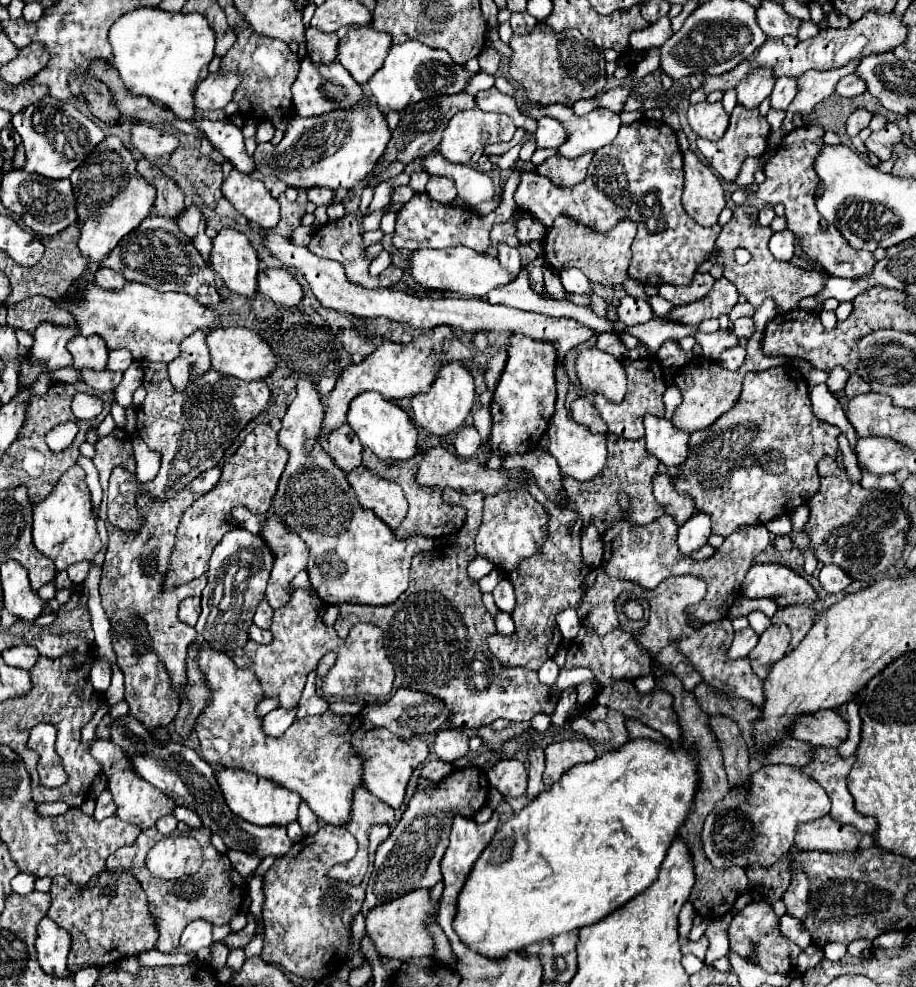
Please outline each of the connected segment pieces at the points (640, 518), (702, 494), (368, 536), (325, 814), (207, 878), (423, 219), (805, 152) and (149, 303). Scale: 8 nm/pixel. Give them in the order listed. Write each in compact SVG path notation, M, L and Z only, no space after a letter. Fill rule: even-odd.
M608 434L608 462L604 470L588 480L588 482L578 482L572 478L564 478L564 490L568 492L570 498L570 508L574 508L586 524L592 524L598 528L600 534L604 534L616 518L622 514L618 508L618 492L628 492L632 504L630 504L630 520L636 524L648 524L664 514L664 510L656 504L652 496L652 476L656 474L658 468L656 456L648 454L644 446L644 438L640 440L626 440L616 434Z
M786 364L786 366L776 366L776 368L768 368L768 370L762 370L762 372L748 372L748 376L744 378L744 384L742 384L742 394L736 402L736 406L732 406L732 410L728 410L726 414L722 414L712 426L704 428L704 430L698 430L698 432L692 432L690 434L690 458L686 460L686 464L682 466L680 474L674 476L674 488L682 494L690 494L692 500L694 500L694 506L696 506L696 512L704 512L712 518L712 534L720 534L720 536L728 536L732 534L738 526L744 526L744 524L766 524L770 522L772 518L778 518L778 516L790 516L800 504L804 504L812 494L816 494L818 490L818 472L816 472L816 464L818 460L824 456L824 454L830 454L834 456L838 452L838 438L840 430L836 426L830 426L830 424L824 424L820 420L816 420L814 412L812 412L812 406L810 406L810 398L808 398L808 384L806 384L806 378L802 376L802 372L792 366L792 364Z
M298 380L296 394L292 396L288 404L286 416L282 418L282 428L278 432L278 444L288 452L288 464L280 476L278 490L272 498L272 504L266 514L250 514L244 508L236 508L232 514L240 522L240 526L250 530L252 534L262 532L262 526L270 516L276 516L292 532L296 532L308 544L308 568L306 570L310 576L312 590L318 594L322 602L326 604L350 602L350 604L370 604L370 606L392 604L408 588L408 568L410 568L412 556L416 556L422 550L430 550L434 546L434 540L428 536L410 536L406 540L398 540L394 532L384 522L380 522L380 518L374 512L360 508L356 494L352 492L352 486L348 484L348 474L340 470L320 446L322 420L324 420L324 412L320 406L316 384L308 380ZM308 440L314 440L312 452L304 450Z
M198 646L198 668L204 674L206 686L212 692L212 700L204 706L204 710L198 716L196 722L196 734L200 738L202 758L210 764L220 764L222 768L236 768L236 770L248 770L260 778L266 778L278 786L284 786L288 790L294 790L302 796L302 800L310 806L310 810L326 824L342 826L350 820L350 804L352 804L352 790L360 784L362 774L362 762L358 756L352 756L350 752L350 718L334 716L332 712L326 712L322 716L306 716L302 720L294 720L288 732L284 732L280 738L268 738L262 732L262 724L254 708L262 700L262 688L256 680L254 672L236 668L232 658L224 652L216 652L208 646Z
M156 828L142 830L142 834L138 836L138 840L134 844L116 850L106 860L106 868L110 872L130 870L134 874L134 878L140 882L142 890L146 892L152 918L156 920L156 926L158 926L158 940L156 940L156 950L158 952L168 952L168 954L174 952L174 948L178 946L178 938L182 934L182 928L186 928L186 924L190 924L196 918L208 920L210 924L216 924L216 926L226 926L230 922L230 918L240 910L240 900L246 894L246 882L242 886L242 876L232 868L228 856L220 854L212 846L210 830L208 828L198 828L198 830L192 830L190 836L200 842L200 846L204 850L204 862L202 862L202 868L198 870L198 874L190 876L186 880L160 880L160 878L154 878L148 872L146 862L144 862L146 852L158 840L166 838Z
M515 170L509 177L503 189L502 204L486 214L480 216L476 212L472 212L472 208L460 208L454 204L440 204L436 200L430 200L430 196L426 192L412 196L412 200L408 200L400 210L398 210L398 218L396 218L396 230L394 230L394 238L392 244L394 248L406 248L406 250L416 250L416 248L448 248L448 246L468 246L480 254L486 254L490 248L490 230L496 224L508 222L512 218L512 210L516 208L512 194L520 182L522 170Z
M802 126L786 134L776 154L764 166L766 180L758 186L756 196L772 206L784 204L786 208L784 216L788 220L788 230L796 236L802 250L814 264L822 266L828 274L832 272L834 276L842 276L842 278L864 276L876 264L876 258L872 256L872 252L850 248L848 242L840 236L840 232L834 226L830 226L826 220L822 220L814 204L816 186L818 186L818 176L814 172L814 158L824 144L822 134L824 130L820 126Z
M126 282L124 290L122 292L110 292L110 290L104 290L96 284L90 284L82 290L82 302L78 306L72 306L72 304L66 304L64 298L58 302L62 304L64 308L68 308L76 320L80 320L80 334L82 336L92 336L92 334L98 334L106 346L110 350L114 348L128 348L134 356L134 360L142 362L142 360L150 360L150 362L172 362L178 352L180 352L180 342L184 338L188 338L192 332L196 330L212 330L216 324L220 324L220 316L216 314L214 308L210 306L204 306L200 304L198 300L192 300L192 296L188 294L180 294L180 292L158 292L146 284L140 284L140 282Z

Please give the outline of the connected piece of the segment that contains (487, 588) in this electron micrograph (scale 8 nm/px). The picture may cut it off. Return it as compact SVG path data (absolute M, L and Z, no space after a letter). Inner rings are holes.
M494 568L488 576L484 576L484 578L478 582L480 592L482 592L482 594L484 594L484 592L492 592L500 580L502 580L502 572L500 572L498 568Z

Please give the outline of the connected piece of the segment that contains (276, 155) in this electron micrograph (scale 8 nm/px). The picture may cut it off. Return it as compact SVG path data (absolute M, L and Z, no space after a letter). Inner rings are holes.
M372 100L364 108L336 110L326 116L294 116L288 122L286 134L280 144L258 144L254 152L254 164L260 176L274 176L294 188L310 190L316 186L324 186L330 190L352 190L370 176L388 140L388 124L380 108Z

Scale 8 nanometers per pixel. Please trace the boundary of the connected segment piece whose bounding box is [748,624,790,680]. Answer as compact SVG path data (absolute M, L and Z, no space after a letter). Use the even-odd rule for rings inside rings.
M784 624L770 626L760 634L758 644L748 654L752 670L760 680L766 680L768 672L772 670L772 664L776 664L780 658L786 656L788 644L790 644L790 630Z

